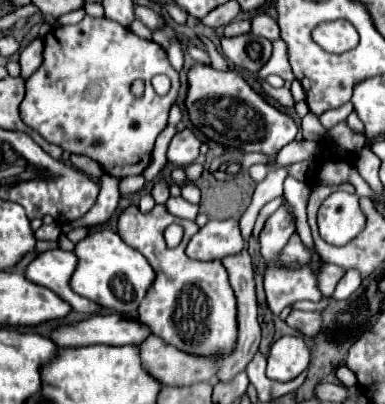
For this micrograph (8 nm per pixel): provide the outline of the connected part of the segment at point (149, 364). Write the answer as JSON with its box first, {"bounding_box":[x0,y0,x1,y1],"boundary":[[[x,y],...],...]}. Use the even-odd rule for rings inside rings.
{"bounding_box":[139,336,217,386],"boundary":[[[149,336],[139,346],[139,356],[145,372],[163,386],[191,386],[215,376],[217,362],[185,354],[157,336]]]}

